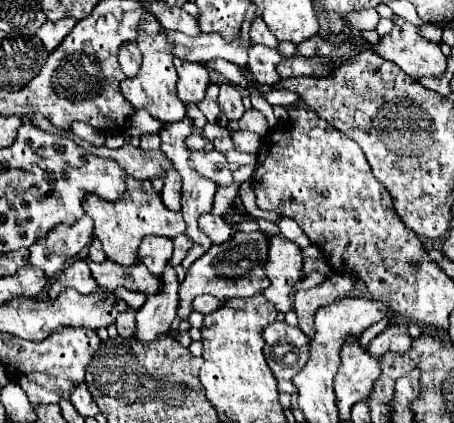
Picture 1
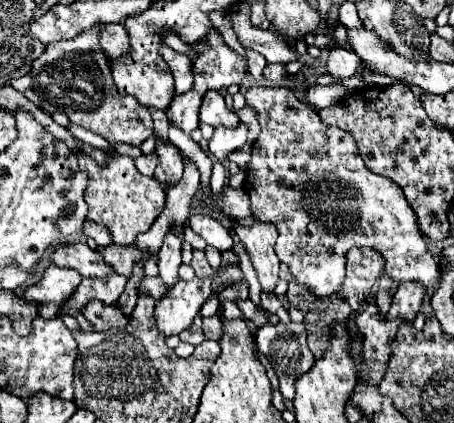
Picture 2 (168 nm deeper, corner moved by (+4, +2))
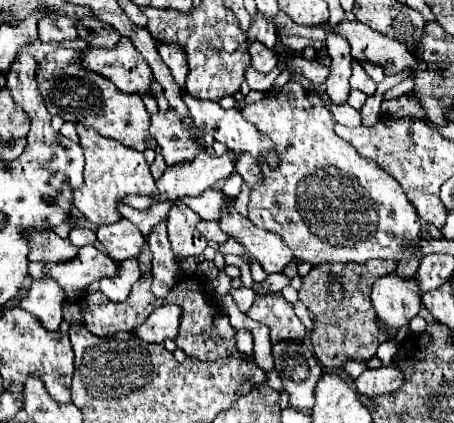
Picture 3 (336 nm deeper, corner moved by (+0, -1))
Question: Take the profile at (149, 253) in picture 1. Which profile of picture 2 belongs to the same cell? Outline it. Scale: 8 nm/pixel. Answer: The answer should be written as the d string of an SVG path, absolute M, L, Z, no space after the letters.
M112 244L112 246L106 246L106 248L100 248L98 246L98 252L106 260L106 264L110 264L110 268L114 268L116 274L122 274L126 278L132 276L134 264L142 258L140 250L134 244L130 244L130 246Z

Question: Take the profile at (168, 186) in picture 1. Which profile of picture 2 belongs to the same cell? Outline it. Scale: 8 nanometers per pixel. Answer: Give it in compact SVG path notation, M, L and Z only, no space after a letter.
M156 136L156 154L158 154L158 166L156 166L156 180L160 182L172 182L176 184L182 178L182 154L172 142L164 142Z

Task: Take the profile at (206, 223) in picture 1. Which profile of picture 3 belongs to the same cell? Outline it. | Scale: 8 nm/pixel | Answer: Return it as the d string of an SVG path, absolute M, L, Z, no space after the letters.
M200 221L196 225L196 229L208 239L208 241L216 241L216 243L224 243L228 239L228 235L218 227L218 223L214 221Z

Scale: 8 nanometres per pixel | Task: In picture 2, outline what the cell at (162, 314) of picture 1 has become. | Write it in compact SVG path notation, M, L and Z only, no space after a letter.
M172 228L168 236L164 238L164 244L158 252L158 268L160 268L160 278L172 286L178 280L178 268L182 264L182 244L184 240L176 234Z

